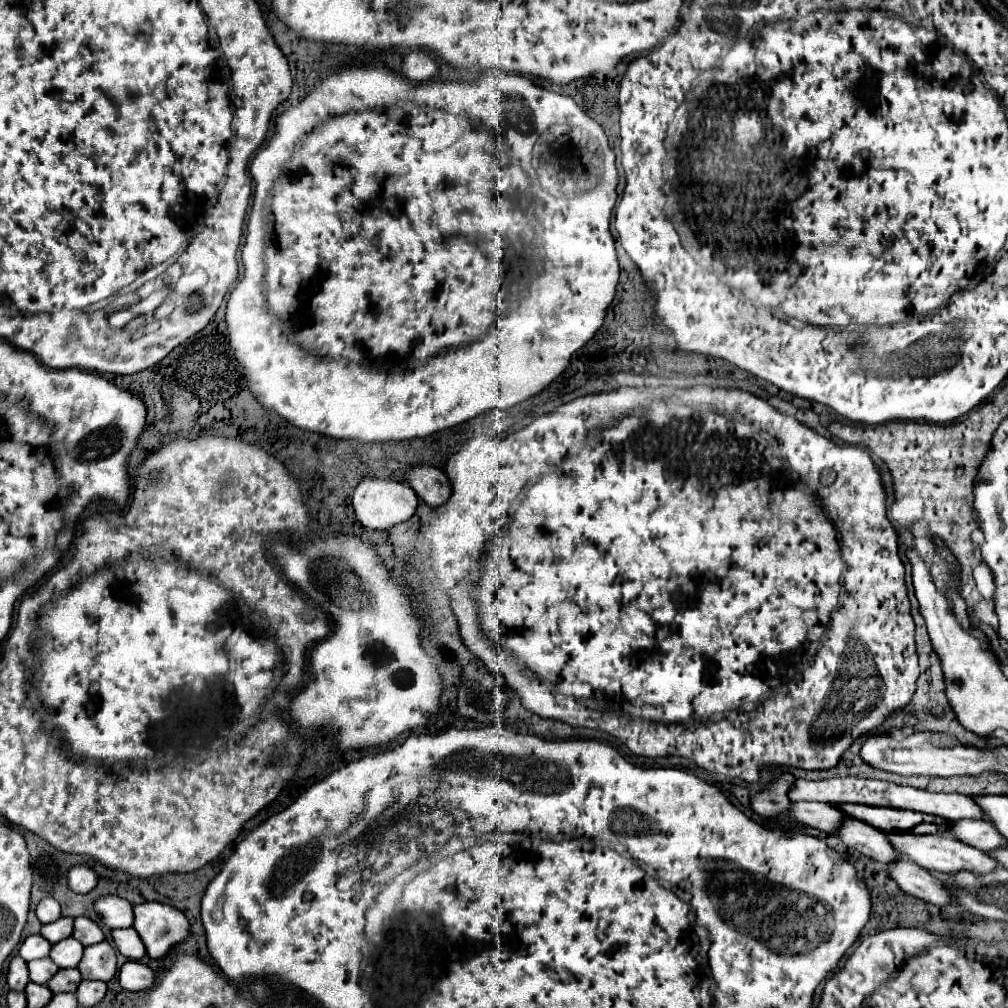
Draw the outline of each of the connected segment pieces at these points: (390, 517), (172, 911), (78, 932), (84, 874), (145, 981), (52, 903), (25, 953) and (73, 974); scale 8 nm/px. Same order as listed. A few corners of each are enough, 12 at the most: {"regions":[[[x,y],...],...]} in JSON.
{"regions":[[[364,479],[354,491],[356,519],[368,529],[408,521],[414,489]],[[164,903],[134,907],[134,929],[152,959],[190,935],[182,911]],[[88,917],[74,919],[84,947],[104,941],[102,929]],[[84,865],[68,871],[74,893],[88,893],[96,887],[98,875]],[[138,961],[120,969],[120,985],[126,991],[150,989],[154,971]],[[52,897],[38,903],[40,923],[60,919],[60,903]],[[30,935],[20,945],[26,961],[50,953],[50,943],[42,935]],[[58,969],[48,981],[52,993],[76,991],[78,969]]]}

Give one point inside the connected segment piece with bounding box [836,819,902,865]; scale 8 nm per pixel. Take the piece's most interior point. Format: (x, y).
(860, 836)

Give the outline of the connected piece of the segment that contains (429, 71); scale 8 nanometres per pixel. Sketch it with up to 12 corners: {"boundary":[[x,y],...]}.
{"boundary":[[426,51],[404,57],[402,73],[414,83],[436,75],[438,63]]}

